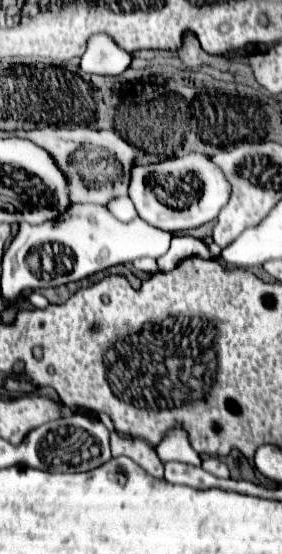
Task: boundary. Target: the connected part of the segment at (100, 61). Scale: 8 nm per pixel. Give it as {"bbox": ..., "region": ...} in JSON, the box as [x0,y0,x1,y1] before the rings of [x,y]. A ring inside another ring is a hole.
{"bbox":[80,34,132,74],"region":[[[94,34],[86,44],[80,68],[88,74],[122,74],[132,64],[132,54],[126,52],[108,34]]]}

